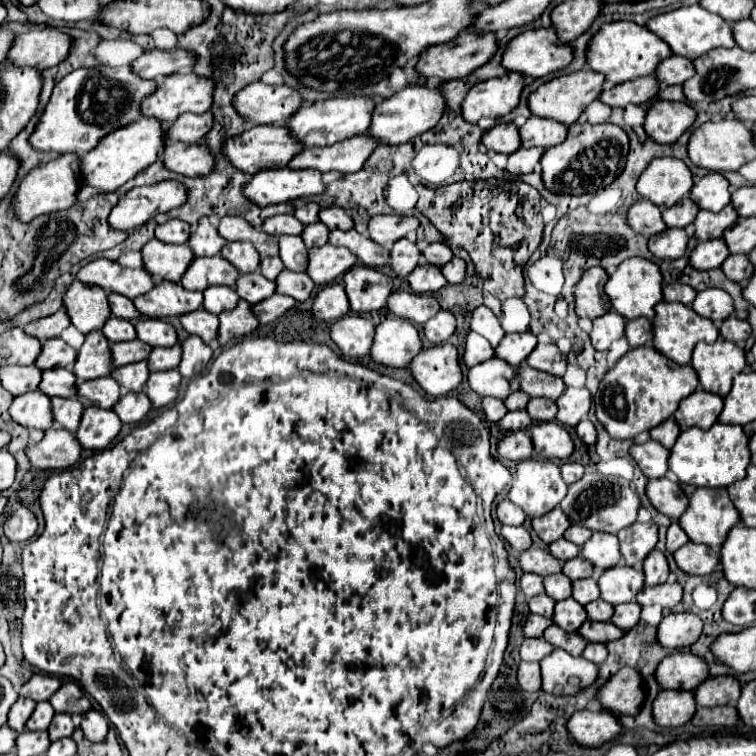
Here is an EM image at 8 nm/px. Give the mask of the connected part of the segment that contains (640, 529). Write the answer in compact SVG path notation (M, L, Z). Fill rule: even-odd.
M632 523L618 533L620 551L626 565L640 565L658 543L658 527L654 523Z

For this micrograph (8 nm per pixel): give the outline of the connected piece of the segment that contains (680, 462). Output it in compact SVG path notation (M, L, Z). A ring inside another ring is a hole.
M714 423L710 429L684 429L670 449L670 471L676 473L680 483L694 487L728 487L734 481L746 477L746 467L750 465L750 445L748 437L738 425Z

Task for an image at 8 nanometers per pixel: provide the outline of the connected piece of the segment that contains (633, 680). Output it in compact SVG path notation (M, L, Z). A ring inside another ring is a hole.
M624 667L620 669L600 691L598 701L602 709L614 715L638 715L644 703L644 679L638 671Z

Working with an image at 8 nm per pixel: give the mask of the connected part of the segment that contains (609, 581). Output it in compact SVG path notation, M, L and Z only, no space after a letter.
M616 565L616 567L606 569L600 575L598 587L600 587L604 601L612 605L630 603L636 599L638 591L644 587L644 575L640 567Z

